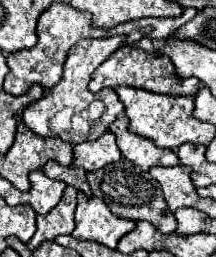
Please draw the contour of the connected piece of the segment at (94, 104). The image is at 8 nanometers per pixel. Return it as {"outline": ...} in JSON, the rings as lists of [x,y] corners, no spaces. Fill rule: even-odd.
{"outline":[[[114,36],[114,38],[102,38],[102,40],[80,40],[76,46],[72,46],[68,52],[68,60],[64,64],[62,80],[54,88],[50,88],[38,102],[34,102],[32,106],[24,110],[22,114],[24,124],[30,130],[34,130],[38,136],[44,136],[44,138],[58,136],[70,144],[98,140],[108,130],[108,126],[116,120],[116,116],[124,110],[124,104],[120,102],[118,94],[112,88],[92,94],[88,90],[88,82],[92,72],[104,60],[108,60],[110,54],[122,46],[122,42],[124,42],[122,36]]]}

